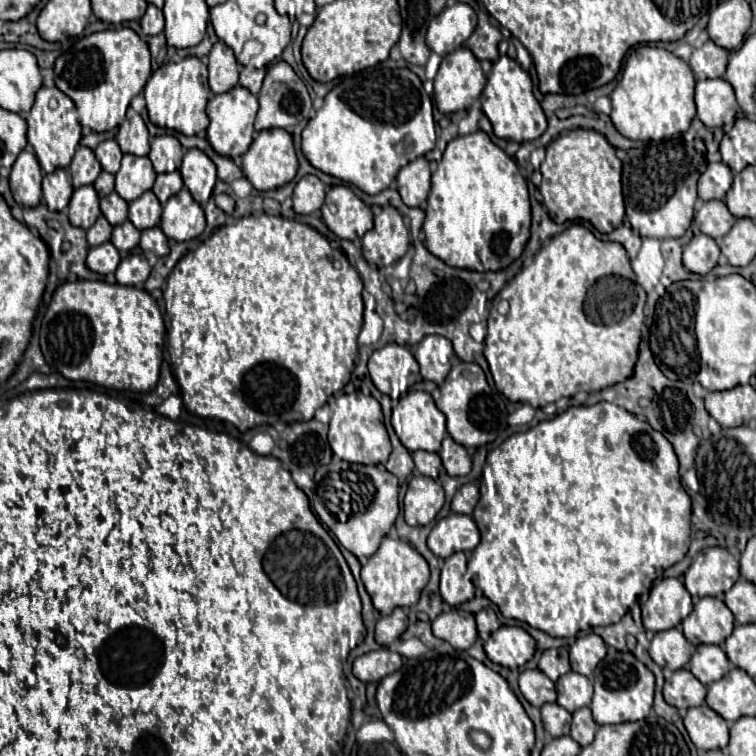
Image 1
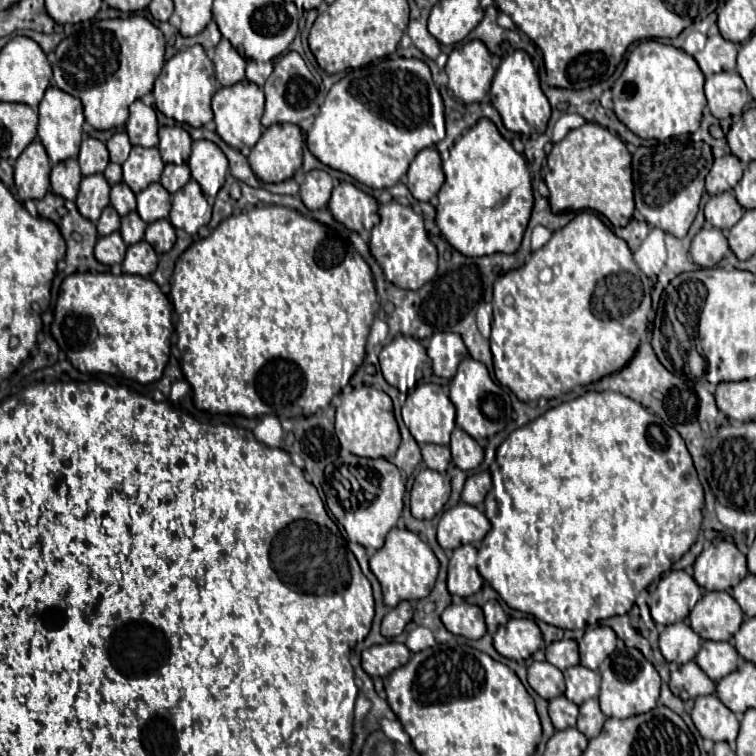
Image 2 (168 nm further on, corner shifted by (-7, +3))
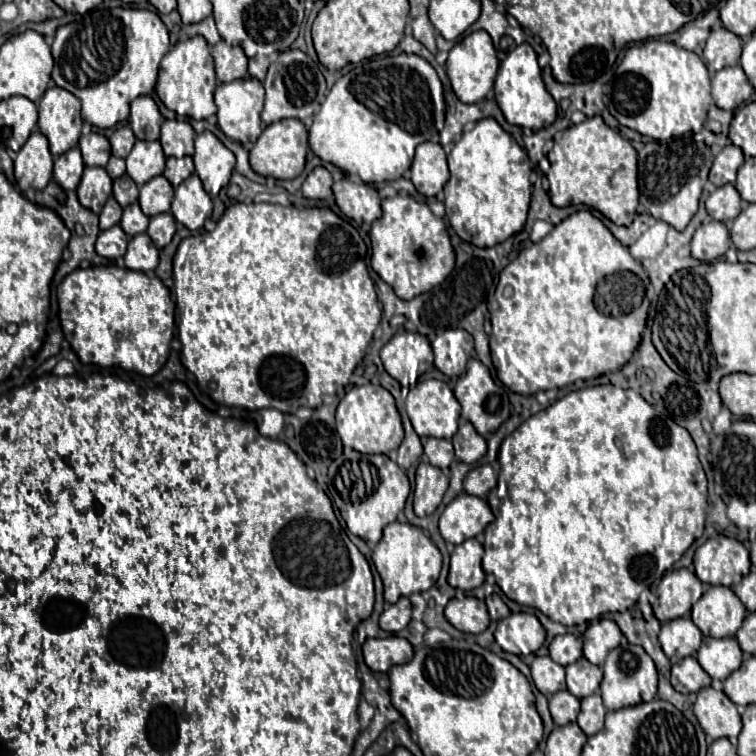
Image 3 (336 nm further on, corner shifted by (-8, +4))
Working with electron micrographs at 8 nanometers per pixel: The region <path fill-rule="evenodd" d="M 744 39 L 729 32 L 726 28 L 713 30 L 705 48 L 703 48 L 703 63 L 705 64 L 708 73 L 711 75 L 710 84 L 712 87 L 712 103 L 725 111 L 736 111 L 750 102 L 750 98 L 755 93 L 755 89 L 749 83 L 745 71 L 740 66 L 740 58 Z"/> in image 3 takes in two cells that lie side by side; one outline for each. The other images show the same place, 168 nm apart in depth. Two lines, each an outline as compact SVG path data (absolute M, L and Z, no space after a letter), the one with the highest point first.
M726 28L713 30L703 48L703 63L708 73L712 76L728 66L740 65L744 41Z
M740 65L728 66L710 77L712 103L725 111L736 111L750 102L755 89Z

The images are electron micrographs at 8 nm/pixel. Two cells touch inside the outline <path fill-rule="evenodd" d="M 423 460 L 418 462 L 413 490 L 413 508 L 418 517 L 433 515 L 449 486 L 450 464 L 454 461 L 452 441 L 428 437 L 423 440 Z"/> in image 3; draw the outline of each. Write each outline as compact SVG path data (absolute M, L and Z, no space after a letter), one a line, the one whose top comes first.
M428 437L423 440L424 455L423 458L441 469L443 473L448 474L450 464L454 461L454 446L452 441Z
M425 459L418 462L413 490L413 508L418 517L433 515L449 486L448 474Z

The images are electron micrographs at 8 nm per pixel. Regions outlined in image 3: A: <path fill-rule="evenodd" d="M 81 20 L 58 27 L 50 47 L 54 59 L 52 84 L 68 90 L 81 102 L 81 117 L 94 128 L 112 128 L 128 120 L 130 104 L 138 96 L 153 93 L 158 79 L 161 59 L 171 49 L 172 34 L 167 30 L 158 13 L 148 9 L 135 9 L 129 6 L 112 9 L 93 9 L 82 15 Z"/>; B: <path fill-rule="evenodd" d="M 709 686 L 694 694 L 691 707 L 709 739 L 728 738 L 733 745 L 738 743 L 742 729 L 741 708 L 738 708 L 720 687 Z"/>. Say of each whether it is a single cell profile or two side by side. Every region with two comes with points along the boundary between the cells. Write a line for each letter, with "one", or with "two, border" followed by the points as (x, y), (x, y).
A: one
B: one

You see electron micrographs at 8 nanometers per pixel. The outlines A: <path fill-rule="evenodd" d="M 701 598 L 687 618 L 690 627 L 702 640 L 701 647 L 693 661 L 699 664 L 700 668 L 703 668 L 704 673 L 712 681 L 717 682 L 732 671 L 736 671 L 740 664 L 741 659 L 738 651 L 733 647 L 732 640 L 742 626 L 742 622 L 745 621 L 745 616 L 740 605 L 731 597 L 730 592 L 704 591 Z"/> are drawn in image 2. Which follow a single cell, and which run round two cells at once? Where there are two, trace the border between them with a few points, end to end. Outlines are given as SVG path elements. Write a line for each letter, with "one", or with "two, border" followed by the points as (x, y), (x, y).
A: two, border (702, 641), (704, 639), (711, 639), (731, 642)

